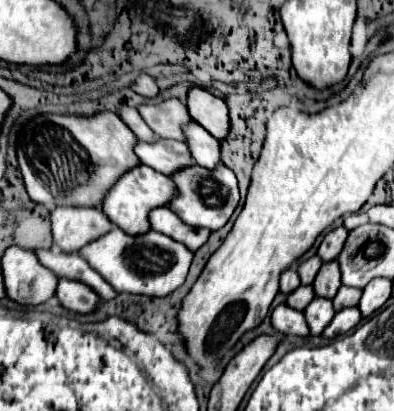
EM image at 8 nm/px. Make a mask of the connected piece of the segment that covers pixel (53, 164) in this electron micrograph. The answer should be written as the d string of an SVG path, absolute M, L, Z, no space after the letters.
M108 110L92 116L76 114L38 114L26 122L16 140L18 166L34 202L52 208L52 204L98 206L110 186L140 160L134 156L136 136Z

